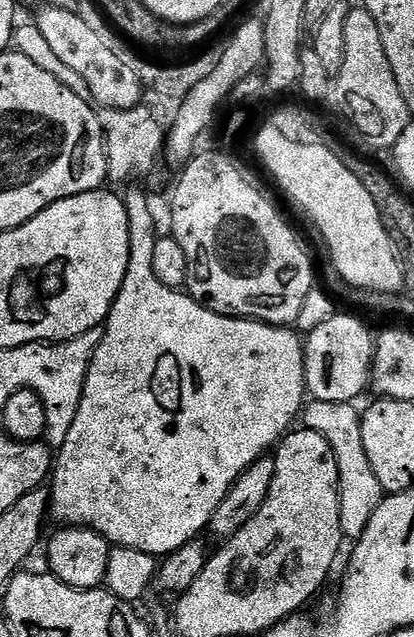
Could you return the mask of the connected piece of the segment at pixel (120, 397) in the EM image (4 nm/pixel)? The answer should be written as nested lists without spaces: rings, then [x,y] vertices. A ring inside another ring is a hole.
[[[131,188],[123,196],[123,205],[129,218],[129,270],[111,312],[107,315],[102,329],[103,337],[91,359],[85,378],[85,390],[81,394],[81,406],[77,406],[77,418],[73,418],[73,426],[69,426],[69,434],[53,460],[53,471],[49,477],[49,512],[52,517],[56,516],[60,520],[60,525],[89,526],[95,532],[100,532],[112,546],[132,548],[162,558],[196,539],[200,535],[199,531],[202,528],[204,531],[210,525],[217,506],[221,506],[221,498],[229,494],[233,482],[237,482],[237,478],[241,478],[241,474],[249,470],[253,462],[268,455],[300,419],[305,407],[304,341],[290,327],[222,316],[210,312],[199,301],[191,299],[190,295],[167,288],[159,281],[157,274],[153,274],[153,246],[157,231],[155,232],[155,216],[151,213],[151,204],[147,201],[146,194],[139,188]]]

